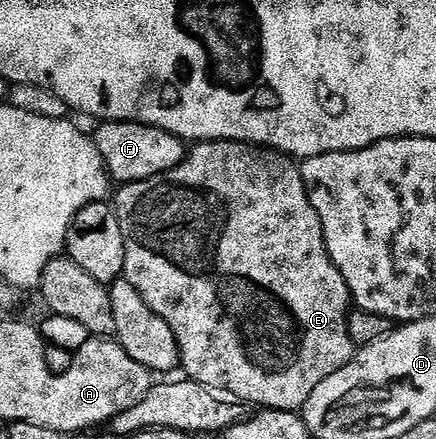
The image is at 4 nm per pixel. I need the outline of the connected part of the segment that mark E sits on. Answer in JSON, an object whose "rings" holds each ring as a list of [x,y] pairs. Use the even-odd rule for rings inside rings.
{"rings":[[[208,140],[196,143],[188,151],[187,158],[173,170],[148,180],[122,185],[118,190],[119,193],[114,193],[115,200],[113,196],[113,207],[117,222],[121,222],[121,238],[125,238],[123,276],[131,283],[133,290],[141,294],[153,314],[160,316],[169,326],[179,347],[179,364],[187,371],[184,372],[186,379],[201,386],[229,390],[229,394],[237,394],[237,398],[259,410],[272,408],[299,412],[309,402],[309,394],[313,394],[313,390],[317,390],[317,386],[321,386],[329,374],[337,374],[337,370],[351,361],[353,345],[347,332],[349,309],[353,304],[351,291],[341,270],[337,270],[329,258],[321,218],[317,218],[317,210],[313,210],[309,202],[300,165],[292,157],[237,140]]]}

